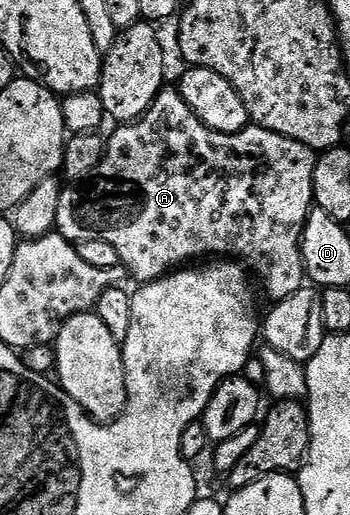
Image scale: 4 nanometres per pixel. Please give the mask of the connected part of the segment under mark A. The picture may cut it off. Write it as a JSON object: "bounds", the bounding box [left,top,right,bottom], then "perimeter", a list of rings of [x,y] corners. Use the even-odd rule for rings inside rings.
{"bounds":[57,88,315,302],"perimeter":[[[163,88],[155,96],[154,103],[141,119],[119,125],[116,130],[118,131],[114,135],[109,135],[106,154],[102,158],[102,163],[95,168],[94,173],[89,178],[67,185],[63,189],[59,202],[57,233],[67,236],[82,234],[78,236],[85,236],[92,240],[108,240],[108,244],[112,244],[112,248],[116,248],[119,263],[123,267],[126,265],[127,272],[138,281],[138,284],[164,278],[167,274],[193,263],[190,262],[193,258],[202,258],[205,254],[223,254],[221,256],[223,259],[237,260],[253,277],[255,274],[262,281],[267,296],[274,302],[282,302],[288,296],[295,294],[297,290],[303,289],[307,276],[302,259],[302,233],[314,206],[312,176],[314,175],[315,151],[309,150],[304,144],[300,144],[288,136],[280,136],[276,132],[253,124],[235,134],[216,132],[202,123],[200,116],[196,116],[196,112],[192,112],[192,108],[188,108],[182,95],[174,88]]]}

